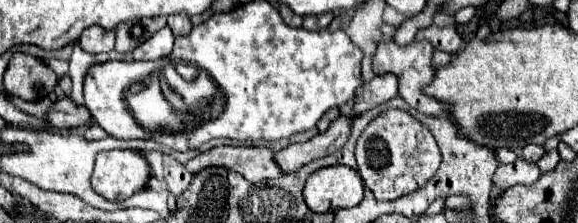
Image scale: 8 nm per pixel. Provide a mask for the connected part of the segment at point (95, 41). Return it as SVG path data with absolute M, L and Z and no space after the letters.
M91 25L83 31L81 39L79 39L79 45L83 51L91 53L91 55L97 55L97 53L107 53L113 49L113 43L115 43L115 31L107 31L99 25Z

